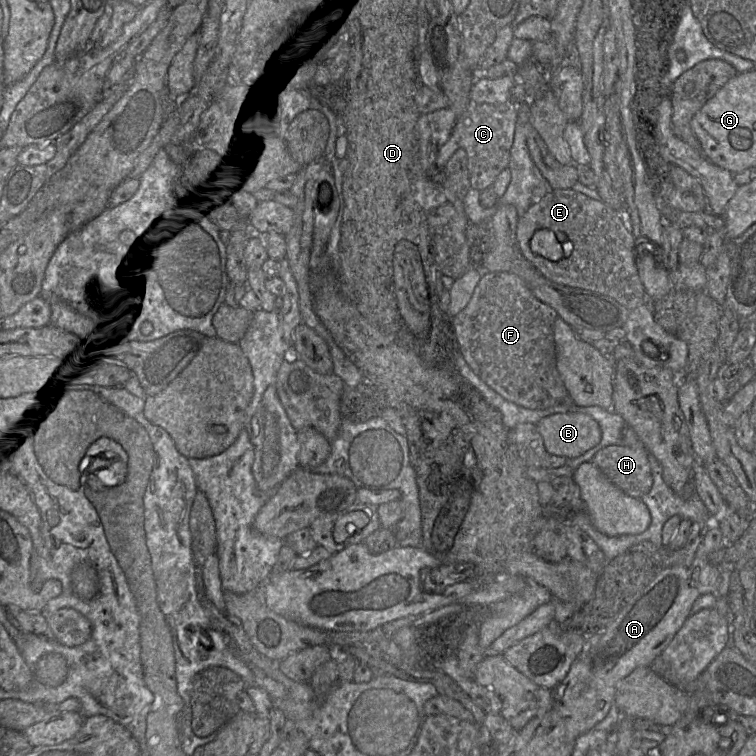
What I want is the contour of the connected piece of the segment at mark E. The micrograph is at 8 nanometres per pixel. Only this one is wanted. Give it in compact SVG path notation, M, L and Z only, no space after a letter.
M552 189L519 217L517 247L548 280L616 300L633 310L649 302L637 266L637 242L624 213L570 189Z

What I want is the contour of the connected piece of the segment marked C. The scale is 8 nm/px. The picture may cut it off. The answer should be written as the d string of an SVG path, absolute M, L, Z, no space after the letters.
M510 101L497 105L471 103L458 117L449 139L440 148L436 164L439 167L446 167L447 162L458 149L465 150L471 187L484 191L493 185L504 169L509 167L518 114L519 107Z

